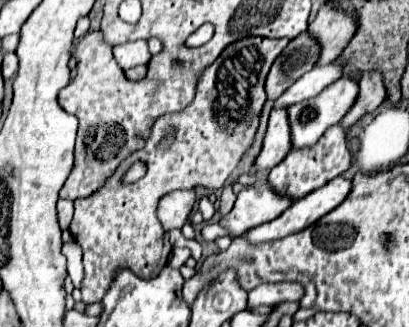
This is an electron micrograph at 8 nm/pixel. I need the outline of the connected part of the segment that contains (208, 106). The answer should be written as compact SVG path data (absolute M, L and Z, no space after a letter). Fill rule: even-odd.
M245 36L229 44L217 60L201 72L193 102L177 114L163 114L157 118L145 146L129 156L131 162L145 160L149 166L147 174L133 184L121 184L119 178L123 176L123 168L117 168L89 198L75 200L75 214L69 230L83 248L85 276L81 294L85 304L103 298L117 266L131 268L139 278L155 278L163 270L171 244L155 216L159 198L171 190L193 188L197 184L213 190L225 184L241 154L253 142L259 114L265 104L265 76L287 44L287 38L261 36ZM171 126L177 128L175 142L169 150L161 150L157 142Z

